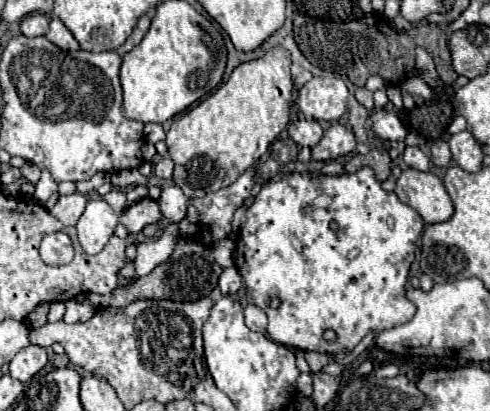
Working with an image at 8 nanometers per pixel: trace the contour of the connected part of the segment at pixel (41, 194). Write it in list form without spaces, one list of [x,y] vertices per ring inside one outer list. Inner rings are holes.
[[[42,171],[42,177],[40,177],[40,181],[36,183],[36,201],[40,203],[40,205],[44,205],[54,193],[56,193],[56,183],[54,183],[54,179],[52,179],[52,175],[48,173],[48,171]]]

